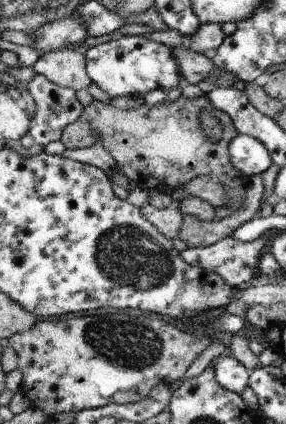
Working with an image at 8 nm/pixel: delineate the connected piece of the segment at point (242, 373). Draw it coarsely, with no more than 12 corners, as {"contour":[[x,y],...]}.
{"contour":[[228,352],[214,358],[216,381],[241,395],[250,371]]}

